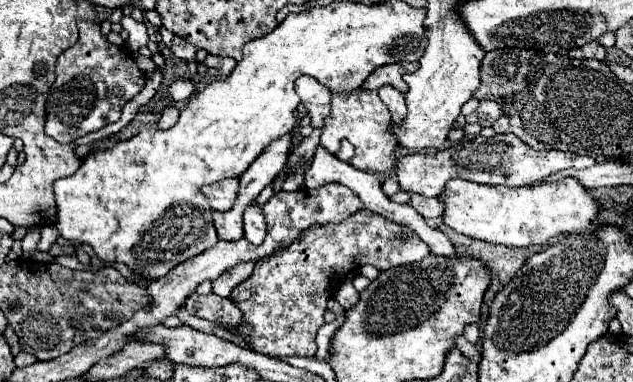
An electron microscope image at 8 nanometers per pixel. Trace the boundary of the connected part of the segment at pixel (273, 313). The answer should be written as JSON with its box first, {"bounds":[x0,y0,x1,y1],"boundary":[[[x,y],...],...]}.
{"bounds":[224,210,430,358],"boundary":[[[360,210],[340,224],[312,226],[290,246],[256,262],[254,274],[240,282],[230,294],[230,300],[242,310],[242,322],[224,328],[244,338],[250,350],[272,358],[314,356],[316,332],[324,324],[334,278],[343,279],[362,264],[388,270],[420,262],[428,254],[430,248],[412,230],[370,210]]]}

